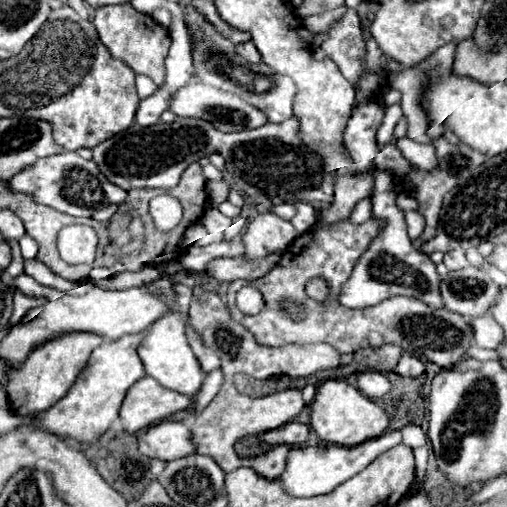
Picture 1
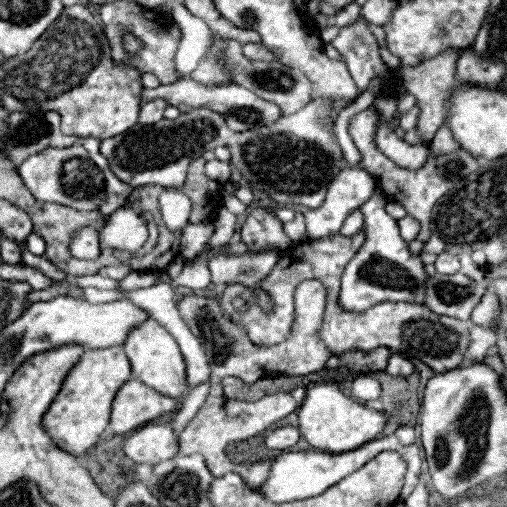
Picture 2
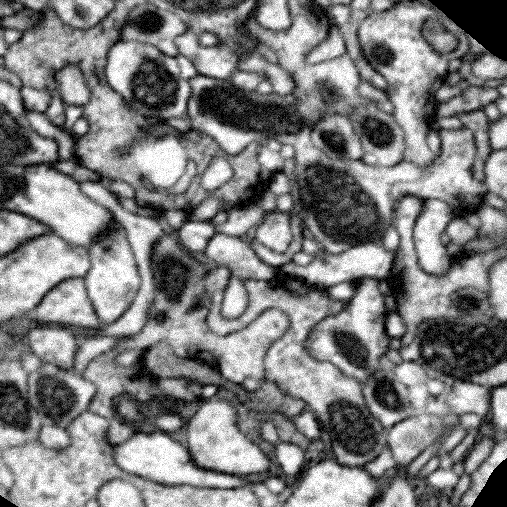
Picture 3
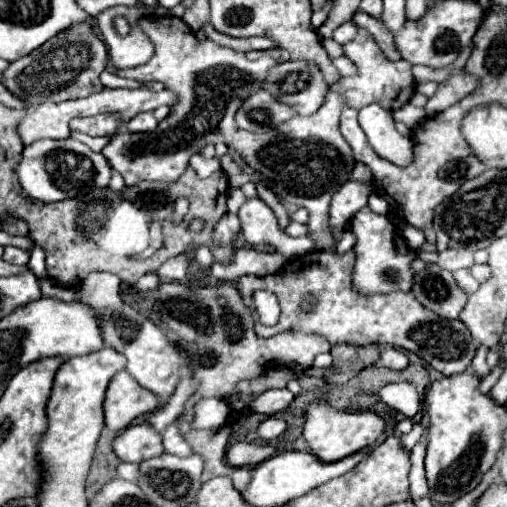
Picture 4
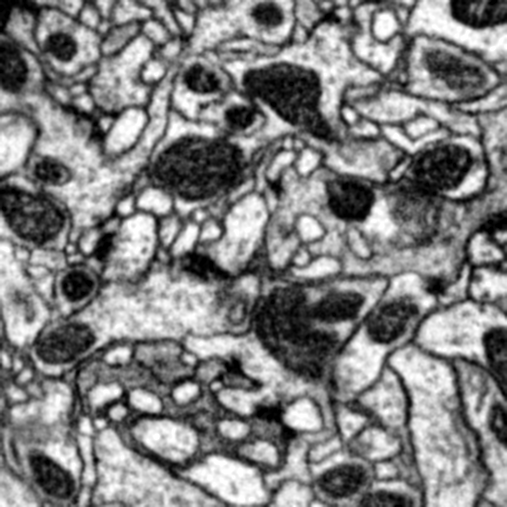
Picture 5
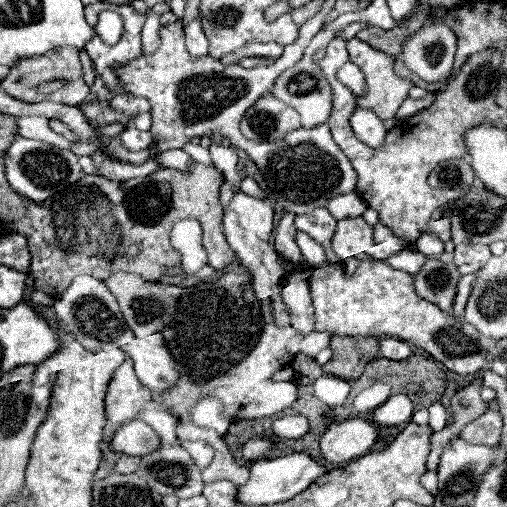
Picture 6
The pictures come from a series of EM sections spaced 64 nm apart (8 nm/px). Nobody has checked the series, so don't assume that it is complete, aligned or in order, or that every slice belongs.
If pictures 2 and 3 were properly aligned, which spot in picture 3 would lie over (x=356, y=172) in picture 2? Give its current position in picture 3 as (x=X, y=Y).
(x=384, y=247)

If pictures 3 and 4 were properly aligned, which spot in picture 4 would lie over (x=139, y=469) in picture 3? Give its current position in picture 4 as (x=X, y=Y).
(x=285, y=495)

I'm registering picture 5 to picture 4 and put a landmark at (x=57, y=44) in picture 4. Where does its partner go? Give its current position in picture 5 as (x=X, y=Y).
(x=449, y=44)

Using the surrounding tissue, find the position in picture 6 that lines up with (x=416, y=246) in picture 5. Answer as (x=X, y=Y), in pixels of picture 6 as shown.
(x=78, y=250)

